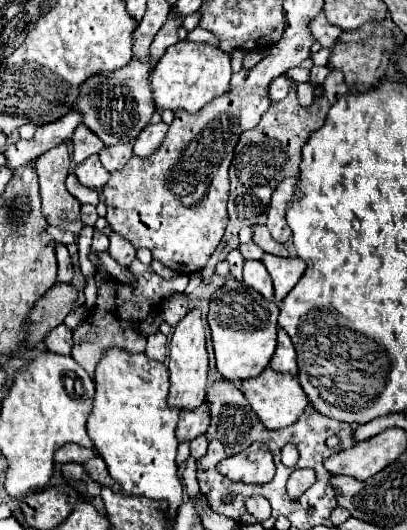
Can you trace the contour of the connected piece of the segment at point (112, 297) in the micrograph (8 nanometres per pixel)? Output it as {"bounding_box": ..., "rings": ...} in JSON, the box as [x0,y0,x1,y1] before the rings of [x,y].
{"bounding_box":[71,259,189,379],"rings":[[[135,259],[131,263],[131,273],[137,273],[139,285],[129,287],[129,285],[111,283],[111,281],[101,285],[95,311],[89,315],[89,319],[83,325],[79,325],[73,331],[75,345],[73,345],[73,353],[71,355],[89,373],[91,379],[95,377],[95,367],[101,361],[101,357],[103,357],[103,353],[107,349],[119,347],[119,349],[123,349],[127,353],[143,353],[145,351],[145,337],[141,337],[137,333],[139,323],[149,317],[151,307],[153,307],[153,313],[155,313],[165,297],[169,297],[175,291],[185,291],[187,283],[189,283],[187,275],[177,275],[177,279],[165,281],[161,275],[157,275],[151,269],[151,265],[145,265],[139,259]]]}

